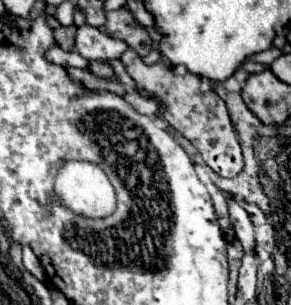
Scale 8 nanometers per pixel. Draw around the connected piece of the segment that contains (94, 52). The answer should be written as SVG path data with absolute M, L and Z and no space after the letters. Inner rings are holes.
M83 24L77 30L77 38L75 38L75 50L91 60L91 70L97 72L103 78L111 78L115 76L113 70L109 66L105 66L101 60L105 58L121 58L121 54L129 48L125 40L119 38L111 38L109 34L105 34L103 30Z

